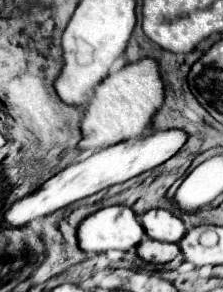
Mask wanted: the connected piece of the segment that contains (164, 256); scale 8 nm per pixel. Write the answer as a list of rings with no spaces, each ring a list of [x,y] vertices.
[[[143,238],[141,246],[137,246],[137,254],[139,258],[143,258],[145,262],[153,262],[153,264],[165,264],[171,262],[177,254],[179,254],[179,246],[171,244],[171,242],[159,242],[159,240],[151,240],[151,238]]]

